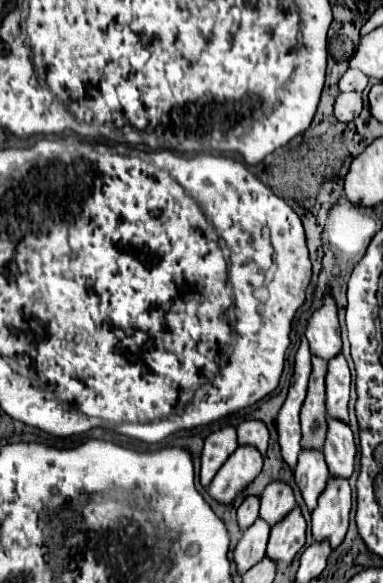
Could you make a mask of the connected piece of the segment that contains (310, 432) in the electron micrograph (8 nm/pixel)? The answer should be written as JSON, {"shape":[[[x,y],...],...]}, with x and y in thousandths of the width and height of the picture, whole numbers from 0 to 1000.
{"shape":[[[815,611],[815,642],[804,659],[804,679],[794,686],[783,724],[789,724],[789,765],[841,768],[851,755],[851,628],[856,621],[836,611]]]}

